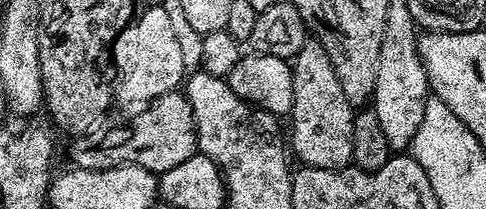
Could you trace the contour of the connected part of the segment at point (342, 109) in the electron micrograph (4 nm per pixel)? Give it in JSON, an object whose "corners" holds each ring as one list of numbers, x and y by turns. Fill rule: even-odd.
{"corners":[[307,39,300,47,300,51,292,58,292,68,294,71,294,78,292,79,292,111,288,115,288,121,290,121,290,137,288,133,288,145,296,156,302,160,303,166,311,169,344,169,347,168,353,162,354,156,352,155,352,127,354,126,354,114,356,112,355,106,348,103,348,99,344,95,344,87,340,87,340,79,336,79,336,71,332,67,332,59,328,59,328,51,324,51,322,44,313,39]]}

